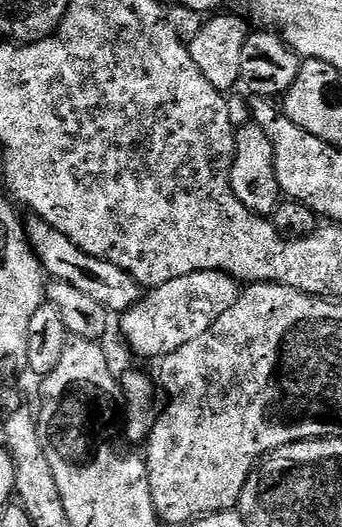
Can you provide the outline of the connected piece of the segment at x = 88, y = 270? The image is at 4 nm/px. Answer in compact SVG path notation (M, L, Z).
M27 218L24 226L32 249L38 260L42 262L43 271L51 280L59 279L68 285L76 285L76 289L82 290L86 296L92 297L95 301L100 301L100 305L104 305L111 313L132 309L142 300L144 288L131 275L124 273L124 269L116 269L116 265L84 253L84 249L72 245L72 241L64 237L64 233L52 229L52 225L48 225L43 219Z

